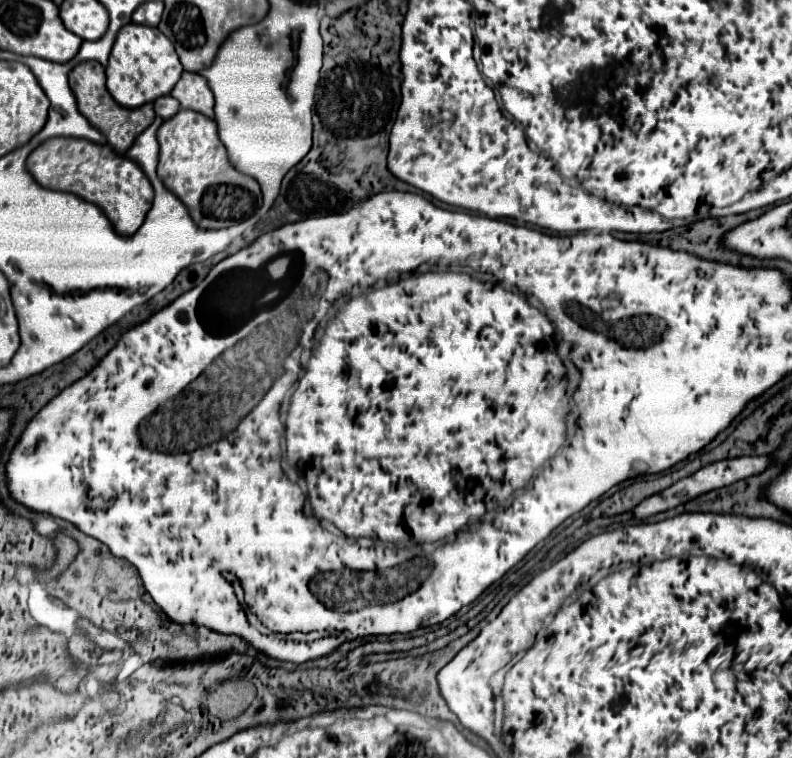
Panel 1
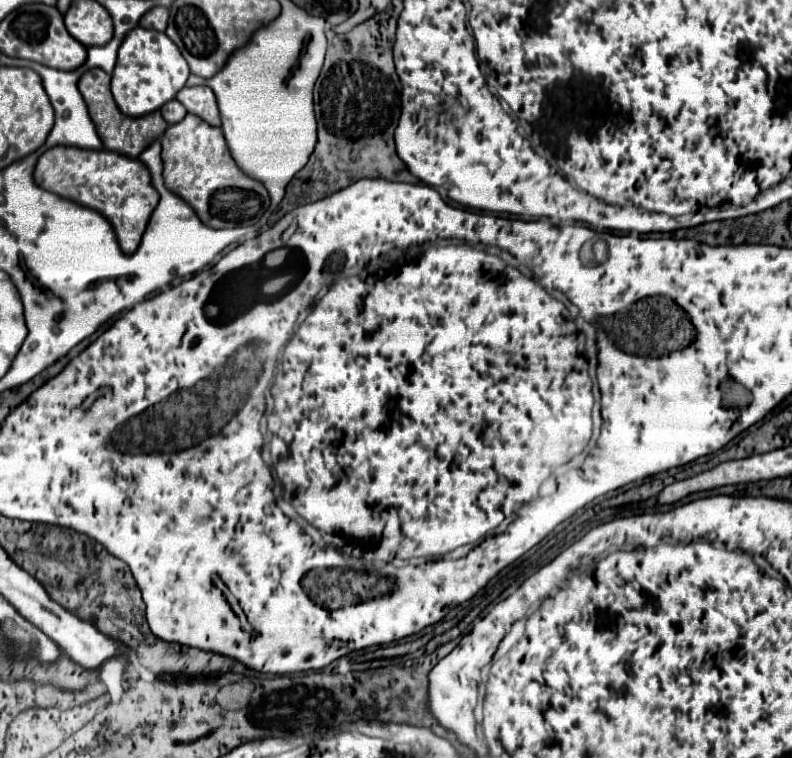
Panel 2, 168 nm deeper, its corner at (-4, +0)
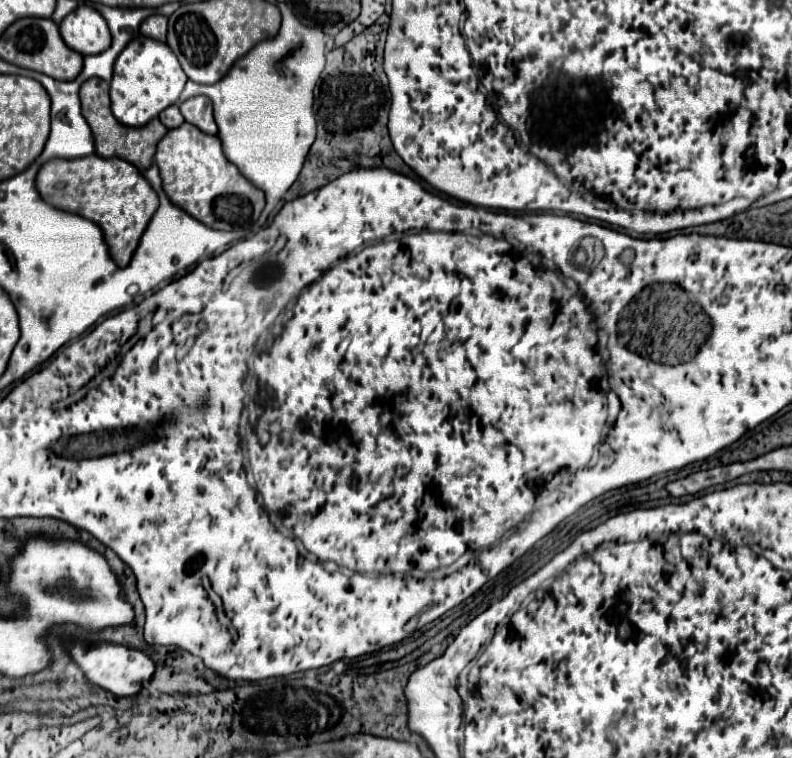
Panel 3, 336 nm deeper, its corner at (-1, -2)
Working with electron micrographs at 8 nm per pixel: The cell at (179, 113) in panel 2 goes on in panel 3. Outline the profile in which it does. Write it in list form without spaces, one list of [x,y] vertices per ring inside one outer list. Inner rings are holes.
[[[171,105],[171,107],[167,107],[165,111],[161,111],[159,119],[161,119],[161,123],[163,123],[167,129],[175,129],[175,127],[179,127],[179,125],[185,121],[177,105]]]

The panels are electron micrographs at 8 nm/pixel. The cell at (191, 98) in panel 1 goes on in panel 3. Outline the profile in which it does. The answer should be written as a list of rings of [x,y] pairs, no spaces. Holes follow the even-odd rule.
[[[203,95],[191,97],[185,103],[181,103],[179,109],[187,123],[193,123],[195,127],[199,127],[201,131],[205,131],[209,135],[217,135],[217,125],[213,121],[213,107],[207,97],[203,97]]]

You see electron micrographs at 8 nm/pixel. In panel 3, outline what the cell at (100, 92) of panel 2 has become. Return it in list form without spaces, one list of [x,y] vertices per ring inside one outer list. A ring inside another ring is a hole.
[[[89,79],[81,85],[81,111],[85,121],[89,123],[93,137],[95,137],[95,153],[99,157],[119,157],[119,159],[127,159],[129,163],[133,163],[139,171],[147,171],[153,165],[153,155],[155,155],[155,147],[161,141],[161,137],[167,133],[167,129],[163,127],[163,123],[159,119],[153,119],[151,123],[143,125],[143,127],[123,127],[111,113],[109,107],[109,83],[103,79]]]

